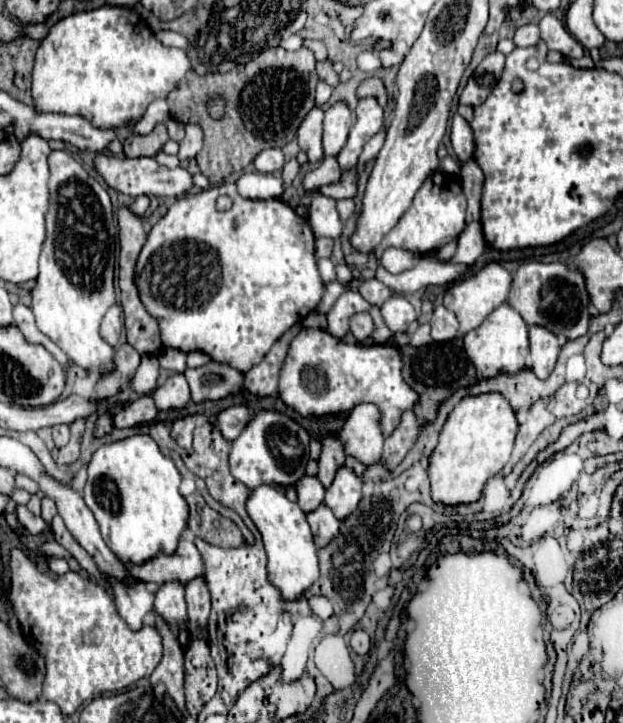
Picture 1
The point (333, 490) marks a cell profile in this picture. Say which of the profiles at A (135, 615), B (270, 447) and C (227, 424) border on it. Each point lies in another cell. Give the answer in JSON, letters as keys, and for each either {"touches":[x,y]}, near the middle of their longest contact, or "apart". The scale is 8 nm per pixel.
{"A":"apart","B":"apart","C":"apart"}

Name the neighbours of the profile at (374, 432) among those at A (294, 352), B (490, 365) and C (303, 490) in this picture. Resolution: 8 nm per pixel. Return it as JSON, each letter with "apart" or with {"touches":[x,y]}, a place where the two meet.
{"A":{"touches":[376,406]},"B":"apart","C":"apart"}

